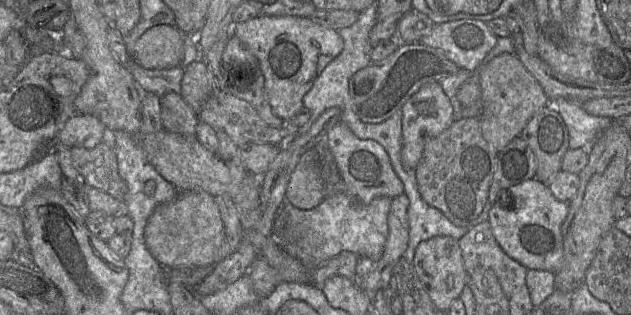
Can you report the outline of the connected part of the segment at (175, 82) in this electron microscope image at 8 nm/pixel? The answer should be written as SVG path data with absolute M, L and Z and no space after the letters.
M131 58L125 66L132 72L142 93L151 92L161 98L168 92L181 94L181 82L188 65L168 69L148 69Z

